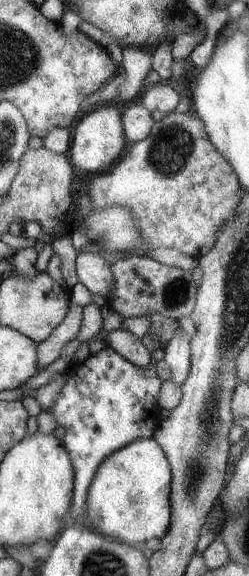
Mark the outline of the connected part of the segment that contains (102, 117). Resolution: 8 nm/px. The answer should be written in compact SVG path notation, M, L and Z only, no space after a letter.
M102 106L88 112L74 125L70 160L81 172L91 176L100 174L113 162L126 153L126 136L122 123L122 114L116 106Z

